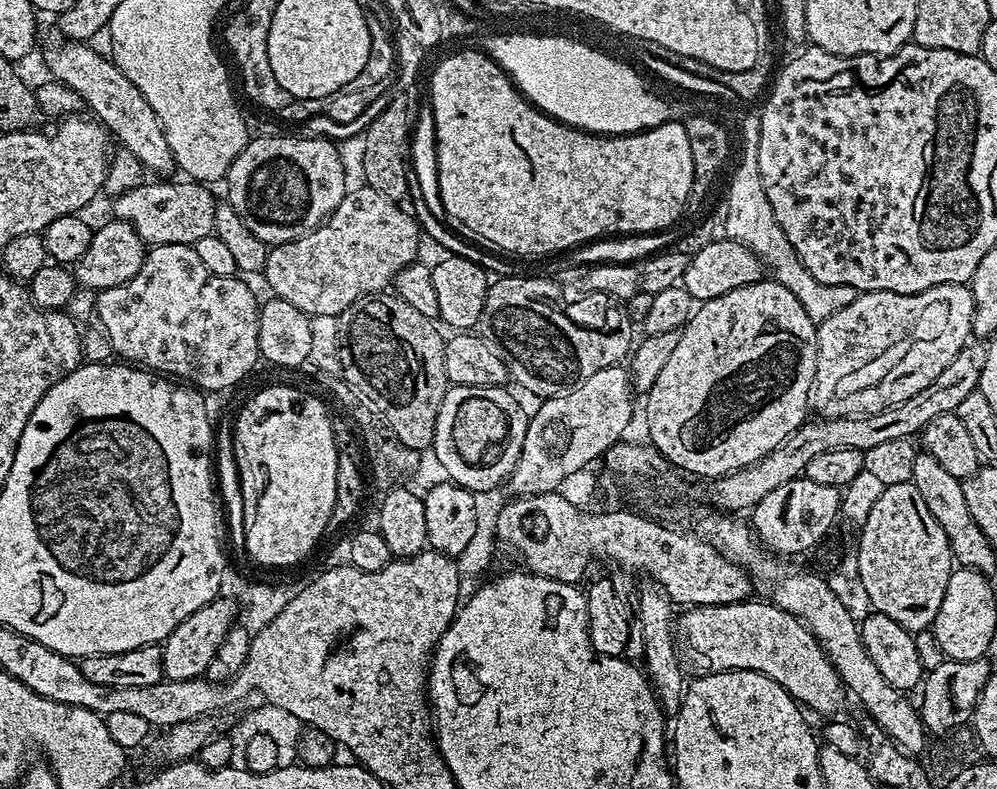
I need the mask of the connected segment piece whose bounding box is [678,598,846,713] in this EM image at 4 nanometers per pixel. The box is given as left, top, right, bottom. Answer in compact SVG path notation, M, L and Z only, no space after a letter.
M749 598L738 604L692 606L678 616L680 662L689 673L709 676L711 672L754 670L774 678L809 713L832 712L846 696L840 675L803 620L786 614L778 605Z

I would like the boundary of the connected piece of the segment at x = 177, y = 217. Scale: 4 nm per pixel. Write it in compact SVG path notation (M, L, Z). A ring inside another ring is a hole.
M145 182L139 184L134 190L115 197L111 201L111 215L117 220L125 220L130 226L134 226L136 233L140 235L145 245L158 244L191 244L195 245L198 238L206 238L213 235L216 226L217 197L212 197L211 187L200 182L184 182L188 184L168 184L172 182L160 182L164 184L151 184Z

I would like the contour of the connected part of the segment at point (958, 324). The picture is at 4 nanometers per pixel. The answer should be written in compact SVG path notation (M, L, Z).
M939 284L914 294L862 292L850 306L819 321L816 329L816 377L810 393L811 403L821 417L869 416L906 398L914 398L969 343L972 336L974 298L968 284Z

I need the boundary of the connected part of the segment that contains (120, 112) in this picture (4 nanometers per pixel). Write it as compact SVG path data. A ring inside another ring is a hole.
M61 39L60 44L52 44L44 52L44 64L51 79L57 85L74 90L85 105L92 107L91 115L108 129L113 141L120 140L119 147L123 151L134 154L138 162L149 172L161 172L161 177L168 178L171 172L177 171L176 159L170 150L170 142L166 142L166 130L162 130L162 122L158 114L154 114L154 106L146 102L142 90L122 74L115 60L104 56L91 43L78 40Z

